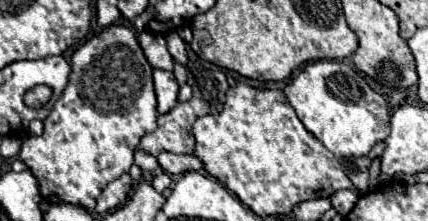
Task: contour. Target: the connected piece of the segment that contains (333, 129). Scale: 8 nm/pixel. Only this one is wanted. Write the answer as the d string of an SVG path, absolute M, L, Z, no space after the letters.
M320 60L300 66L294 70L284 94L304 128L338 158L366 156L376 142L386 140L390 134L386 100L366 84L360 70L342 62Z

